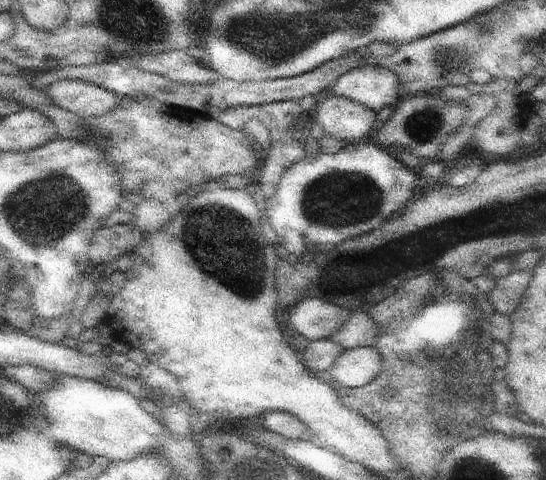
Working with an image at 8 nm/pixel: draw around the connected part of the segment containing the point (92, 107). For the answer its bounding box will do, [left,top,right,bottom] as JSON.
[46,79,122,119]

